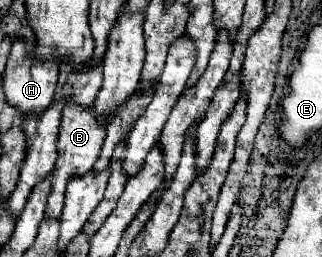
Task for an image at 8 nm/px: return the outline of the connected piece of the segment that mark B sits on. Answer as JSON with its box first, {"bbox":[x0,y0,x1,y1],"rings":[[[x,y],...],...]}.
{"bbox":[45,105,105,219],"rings":[[[69,105],[63,107],[59,135],[57,135],[57,163],[55,163],[55,169],[53,169],[51,191],[49,191],[47,207],[45,207],[45,217],[47,219],[59,219],[61,217],[67,181],[73,179],[73,177],[83,177],[87,171],[91,171],[93,163],[99,157],[103,139],[105,139],[105,129],[101,129],[101,125],[97,125],[97,119],[93,117],[93,107],[85,109],[85,113],[77,113],[77,109],[69,109]]]}

